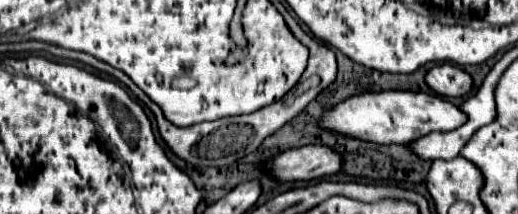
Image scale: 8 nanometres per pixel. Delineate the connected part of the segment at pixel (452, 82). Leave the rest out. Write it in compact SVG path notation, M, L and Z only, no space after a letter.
M439 64L429 68L425 74L425 82L433 92L447 98L465 96L473 86L471 76L453 64Z

